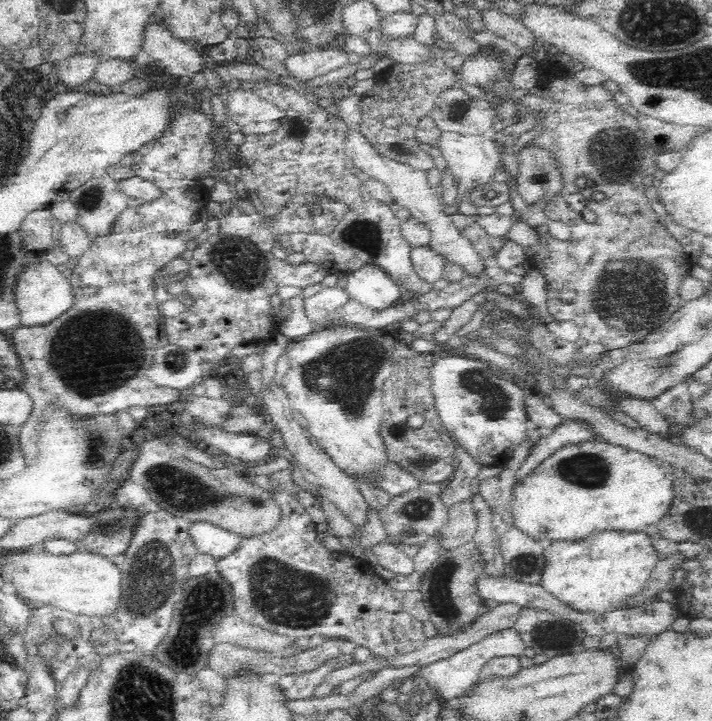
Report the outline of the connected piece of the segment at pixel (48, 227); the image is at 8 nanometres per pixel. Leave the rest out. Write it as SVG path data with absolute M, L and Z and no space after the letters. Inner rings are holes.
M51 209L35 210L26 216L18 235L28 252L48 252L57 243L57 223Z

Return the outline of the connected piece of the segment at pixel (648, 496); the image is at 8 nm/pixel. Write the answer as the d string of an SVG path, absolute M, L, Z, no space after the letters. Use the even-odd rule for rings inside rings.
M594 440L588 444L578 444L578 446L564 446L562 450L558 450L556 454L552 454L548 460L544 460L538 468L522 480L522 484L516 484L513 488L512 501L510 502L510 513L512 514L513 522L511 526L516 527L520 532L523 532L532 540L540 541L544 544L552 542L578 542L594 536L594 534L604 534L604 532L647 532L652 531L656 527L658 520L667 514L673 498L673 480L674 467L667 462L658 458L649 457L641 452L628 450L622 446L614 446L606 441Z

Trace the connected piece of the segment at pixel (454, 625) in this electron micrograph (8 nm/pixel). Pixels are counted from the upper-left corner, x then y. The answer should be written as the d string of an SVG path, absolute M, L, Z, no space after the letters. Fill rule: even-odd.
M476 542L435 549L439 552L439 557L428 566L426 572L420 574L418 592L422 594L422 602L430 612L429 620L436 628L435 636L450 638L460 632L472 630L480 616L490 612L493 604L486 605L486 600L478 589L478 582L485 578L485 562Z

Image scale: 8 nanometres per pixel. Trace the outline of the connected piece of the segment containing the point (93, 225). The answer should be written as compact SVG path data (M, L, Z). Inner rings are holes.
M111 172L92 177L82 186L74 188L69 199L77 206L77 224L92 240L104 236L126 208L128 198L117 189L117 180Z

